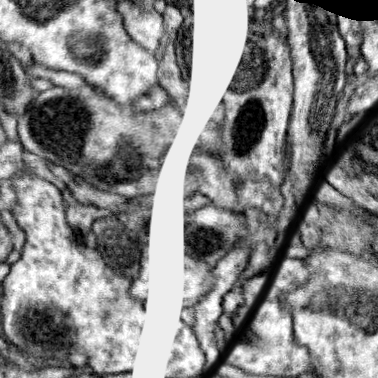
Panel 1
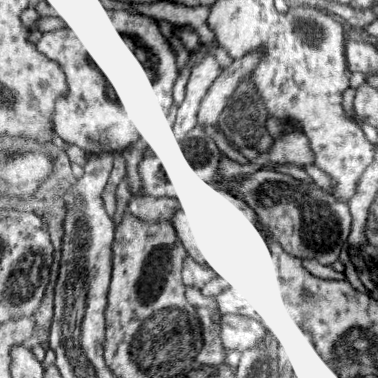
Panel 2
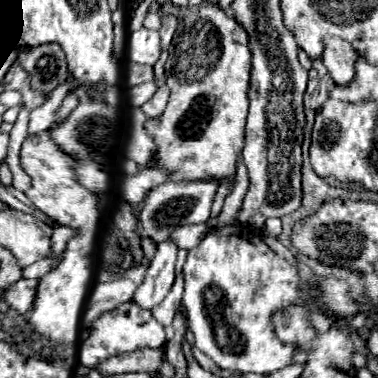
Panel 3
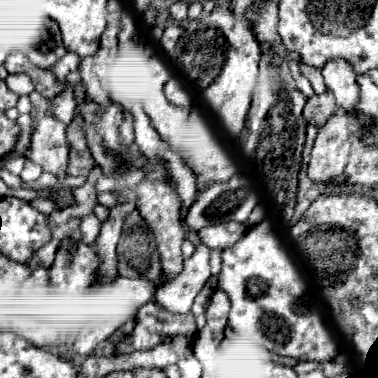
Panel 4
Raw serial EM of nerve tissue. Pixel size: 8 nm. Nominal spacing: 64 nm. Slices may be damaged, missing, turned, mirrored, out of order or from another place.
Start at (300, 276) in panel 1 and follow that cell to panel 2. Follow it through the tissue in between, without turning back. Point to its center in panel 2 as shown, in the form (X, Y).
(104, 108)

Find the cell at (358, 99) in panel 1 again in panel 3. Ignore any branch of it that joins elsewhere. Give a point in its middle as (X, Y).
(370, 83)

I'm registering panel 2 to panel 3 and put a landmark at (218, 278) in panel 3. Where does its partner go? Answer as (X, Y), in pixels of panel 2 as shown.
(114, 109)

